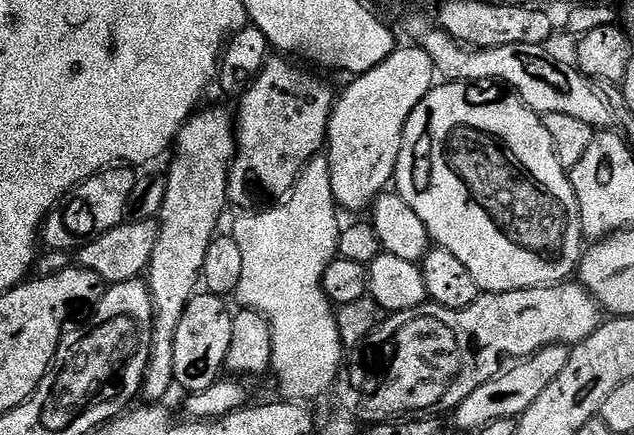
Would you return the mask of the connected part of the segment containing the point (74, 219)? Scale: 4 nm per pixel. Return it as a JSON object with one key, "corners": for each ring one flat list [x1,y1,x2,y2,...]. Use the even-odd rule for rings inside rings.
{"corners":[[109,167,81,181,75,189,63,198,62,203,44,218,42,222,42,241,52,249,79,250,80,246,95,241,106,231,124,221,126,199,130,199,130,191,138,180,128,167]]}

